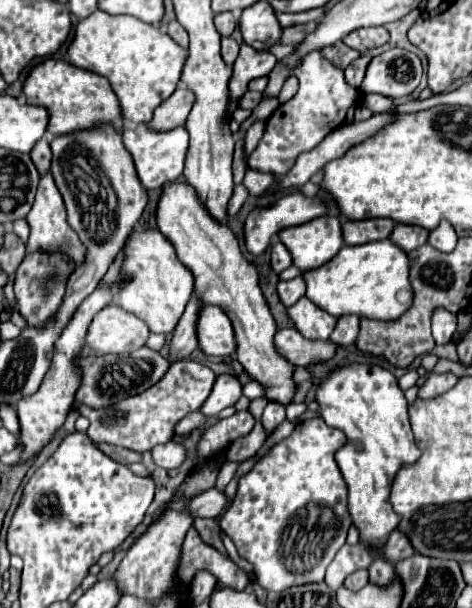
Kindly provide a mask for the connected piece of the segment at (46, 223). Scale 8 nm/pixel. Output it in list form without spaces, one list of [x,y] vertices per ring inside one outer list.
[[[52,173],[40,175],[40,183],[38,183],[38,191],[36,191],[36,201],[34,201],[26,221],[30,225],[28,253],[36,251],[36,249],[42,249],[42,251],[62,251],[76,263],[76,267],[82,265],[82,245],[78,241],[78,235],[70,229],[70,225],[66,221],[64,201],[62,201],[62,195],[60,195],[58,187],[54,185]]]

